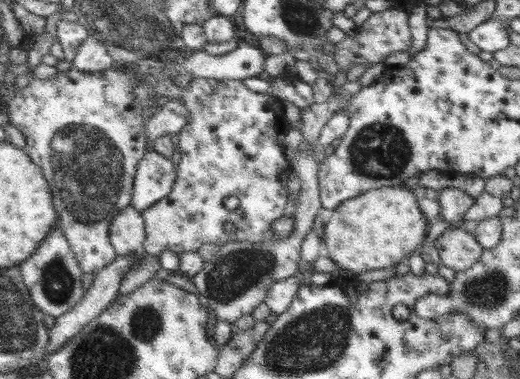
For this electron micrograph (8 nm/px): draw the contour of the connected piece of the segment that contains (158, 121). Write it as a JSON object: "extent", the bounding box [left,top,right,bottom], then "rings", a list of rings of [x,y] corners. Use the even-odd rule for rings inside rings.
{"extent":[146,99,189,142],"rings":[[[178,99],[169,100],[164,106],[158,107],[155,114],[146,118],[148,141],[154,142],[164,135],[179,135],[181,130],[188,128],[189,114],[189,110],[184,106],[184,103]]]}

